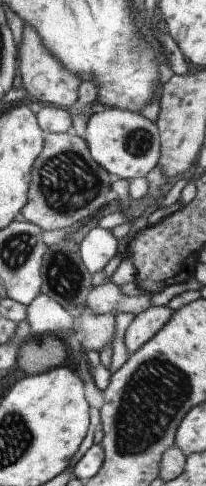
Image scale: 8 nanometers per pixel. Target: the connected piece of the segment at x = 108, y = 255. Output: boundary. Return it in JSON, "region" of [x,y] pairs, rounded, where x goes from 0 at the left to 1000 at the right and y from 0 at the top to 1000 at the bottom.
{"region":[[[456,467],[417,479],[379,504],[383,531],[413,558],[466,566],[476,553],[500,558],[515,541],[553,529],[573,512],[573,494],[544,484],[534,471]]]}

